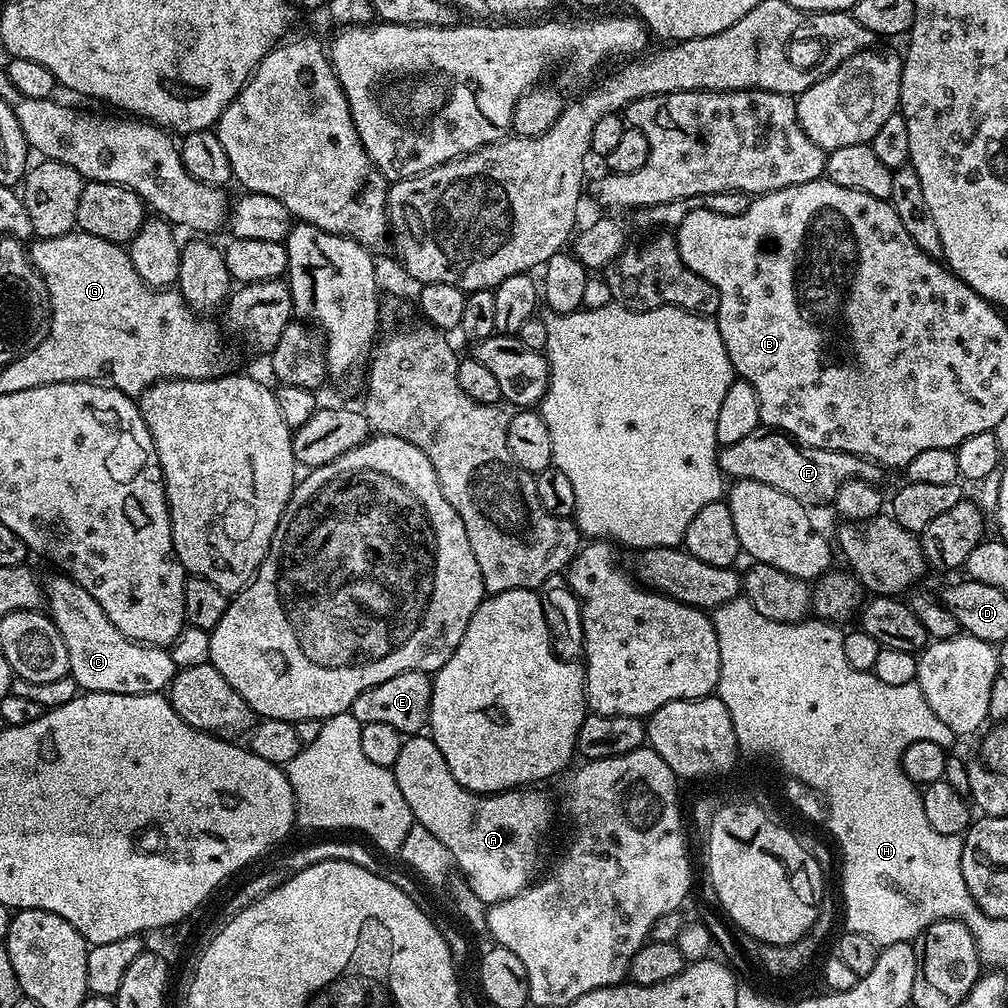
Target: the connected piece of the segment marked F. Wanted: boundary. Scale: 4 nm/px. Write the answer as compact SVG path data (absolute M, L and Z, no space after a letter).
M757 430L742 438L742 442L723 445L719 449L720 471L725 477L732 476L733 481L753 480L766 482L774 490L790 494L800 504L831 505L836 492L848 480L879 481L881 465L863 456L849 452L827 452L821 448L805 448L796 443L791 436L779 430Z

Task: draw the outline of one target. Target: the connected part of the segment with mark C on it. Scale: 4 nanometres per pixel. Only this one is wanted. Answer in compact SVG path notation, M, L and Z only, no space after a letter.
M55 574L46 580L46 612L52 617L62 642L66 642L68 670L76 679L77 689L84 692L106 694L163 693L171 685L178 671L167 647L140 644L131 640L94 602L94 598L81 584L67 574Z

